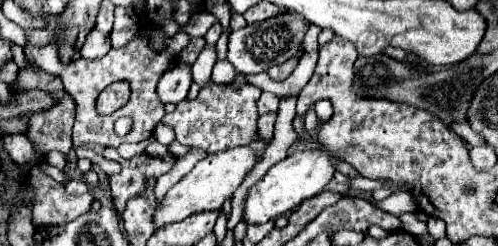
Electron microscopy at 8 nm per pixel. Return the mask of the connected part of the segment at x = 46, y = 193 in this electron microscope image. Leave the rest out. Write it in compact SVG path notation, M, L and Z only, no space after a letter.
M30 170L30 178L36 190L34 208L32 208L34 214L32 222L36 228L64 226L90 210L92 204L90 194L68 196L62 184L54 182L50 176L46 176L40 170Z

